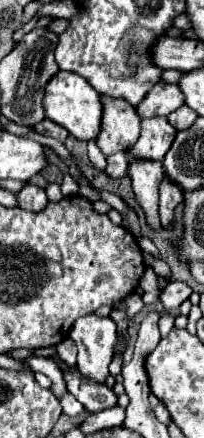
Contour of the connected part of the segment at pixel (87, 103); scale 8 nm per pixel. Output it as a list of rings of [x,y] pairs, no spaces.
[[[59,71],[47,85],[43,107],[45,107],[47,119],[65,127],[73,137],[77,137],[81,141],[97,139],[97,135],[101,131],[101,115],[103,115],[101,97],[81,75]]]

